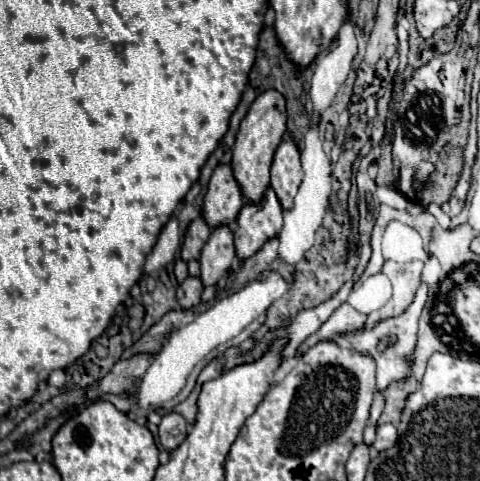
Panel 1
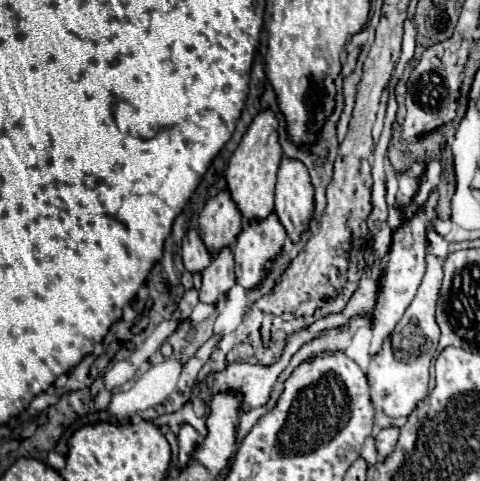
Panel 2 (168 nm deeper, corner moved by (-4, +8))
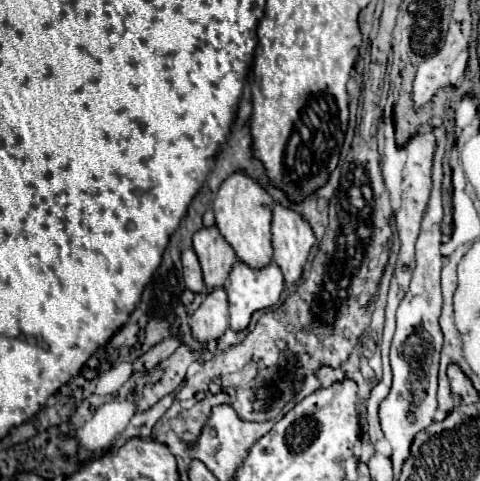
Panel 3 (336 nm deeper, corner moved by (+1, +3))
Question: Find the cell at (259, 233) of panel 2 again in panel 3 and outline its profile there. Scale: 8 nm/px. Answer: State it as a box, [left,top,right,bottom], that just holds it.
[226,263,284,333]

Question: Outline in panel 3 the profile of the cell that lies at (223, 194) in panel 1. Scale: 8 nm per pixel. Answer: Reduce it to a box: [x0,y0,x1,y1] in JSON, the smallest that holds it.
[194,227,236,293]

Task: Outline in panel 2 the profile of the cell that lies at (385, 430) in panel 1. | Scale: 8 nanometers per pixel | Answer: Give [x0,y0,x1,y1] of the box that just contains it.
[375,426,399,456]

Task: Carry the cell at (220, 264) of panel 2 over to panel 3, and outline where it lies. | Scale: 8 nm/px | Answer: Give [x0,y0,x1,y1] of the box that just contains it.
[190,289,228,345]

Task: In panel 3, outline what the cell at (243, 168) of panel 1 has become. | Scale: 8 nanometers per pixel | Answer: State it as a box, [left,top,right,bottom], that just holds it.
[212,173,272,269]

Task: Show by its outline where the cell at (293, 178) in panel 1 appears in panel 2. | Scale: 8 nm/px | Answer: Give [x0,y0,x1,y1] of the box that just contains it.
[275,156,313,242]

